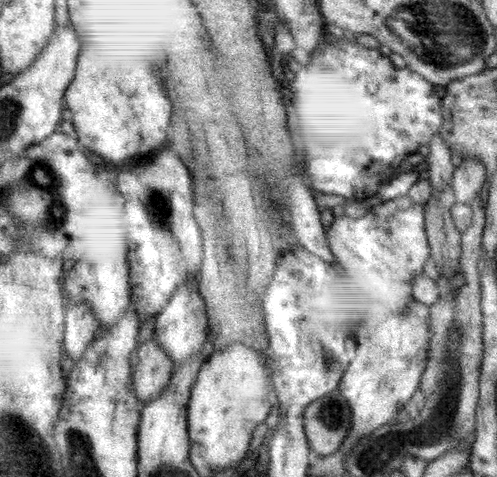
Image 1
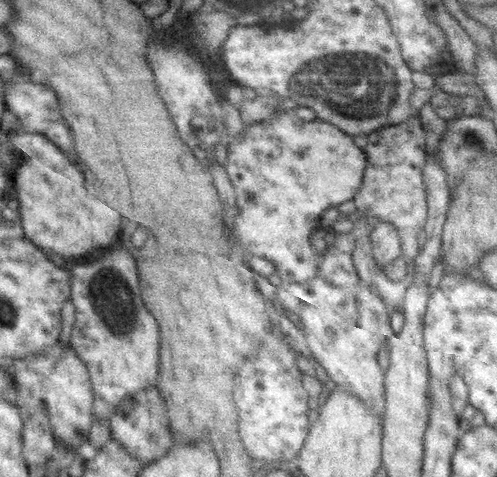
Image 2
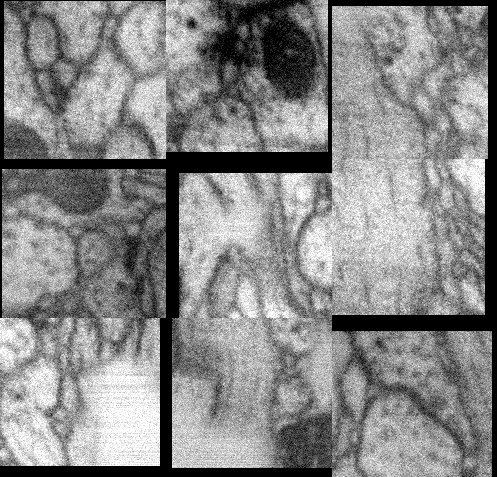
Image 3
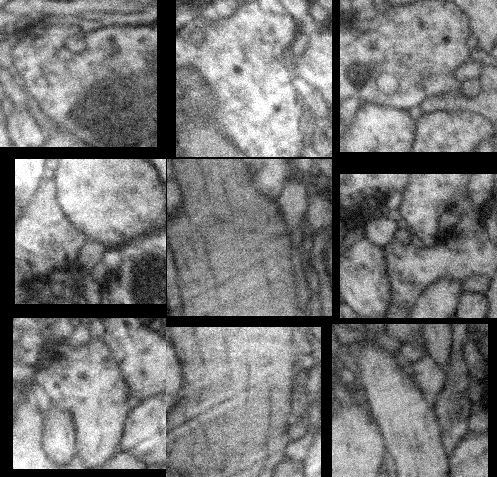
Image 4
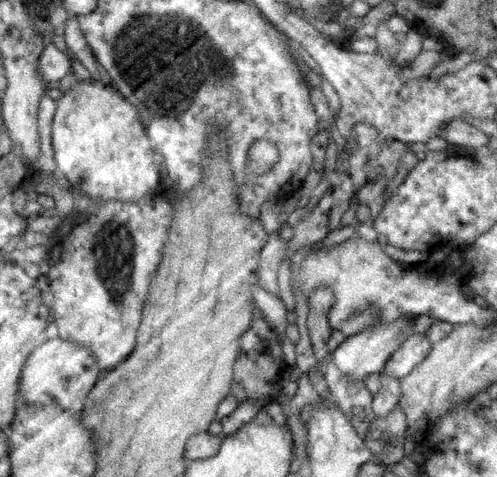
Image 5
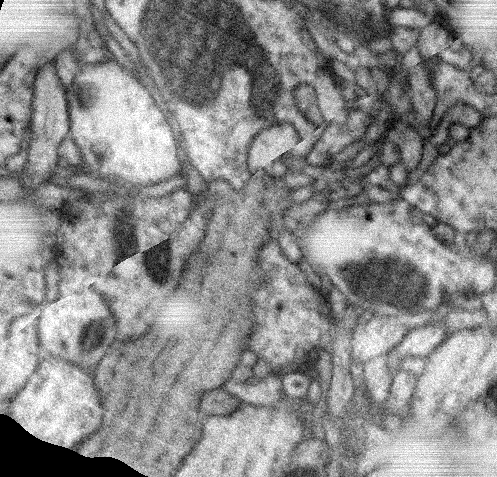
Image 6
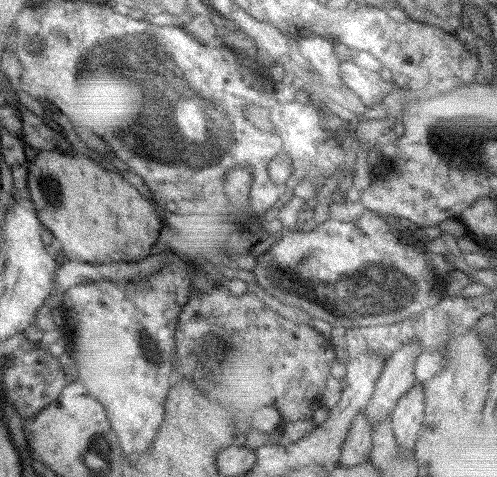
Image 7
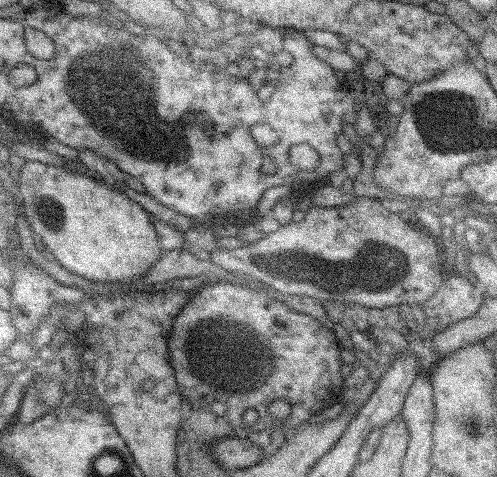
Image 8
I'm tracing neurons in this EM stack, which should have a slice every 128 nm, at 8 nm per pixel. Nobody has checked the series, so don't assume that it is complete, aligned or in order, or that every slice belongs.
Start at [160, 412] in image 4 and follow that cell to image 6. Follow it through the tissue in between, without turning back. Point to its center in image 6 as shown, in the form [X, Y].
[76, 325]

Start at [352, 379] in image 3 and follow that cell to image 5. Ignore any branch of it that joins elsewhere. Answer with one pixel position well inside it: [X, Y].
[54, 64]

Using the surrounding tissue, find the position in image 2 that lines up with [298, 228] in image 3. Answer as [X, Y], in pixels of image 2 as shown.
[445, 458]

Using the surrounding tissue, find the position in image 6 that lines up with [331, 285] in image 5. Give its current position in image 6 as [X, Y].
[367, 253]

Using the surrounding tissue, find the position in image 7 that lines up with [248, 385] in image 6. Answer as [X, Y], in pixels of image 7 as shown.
[268, 435]

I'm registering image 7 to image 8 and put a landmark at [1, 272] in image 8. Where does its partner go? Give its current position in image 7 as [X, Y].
[1, 257]

